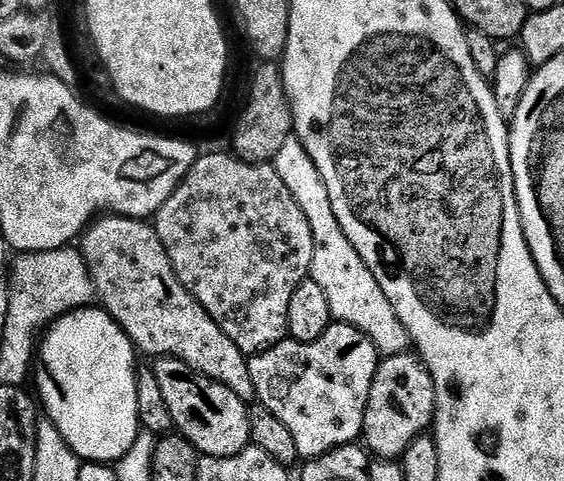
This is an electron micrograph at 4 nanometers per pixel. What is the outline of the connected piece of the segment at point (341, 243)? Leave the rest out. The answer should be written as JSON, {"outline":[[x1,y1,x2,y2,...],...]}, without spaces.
{"outline":[[294,138,287,140,285,146,277,150,273,166,277,174,281,174,281,182,285,182,293,198,297,198,297,206,301,206,305,218,309,218,315,243,310,279,315,280,321,290,325,290,332,317,338,323,361,330,361,334,368,336,383,356,408,351,412,347,411,336,405,330,401,318,397,318,389,298,385,298,385,290,381,290,377,278,373,278,369,266,365,266,361,254,357,254,357,250,341,230,337,214,333,214,333,202,329,202,329,190,325,190,325,182,313,158,309,158,305,146,301,146,301,142]]}

